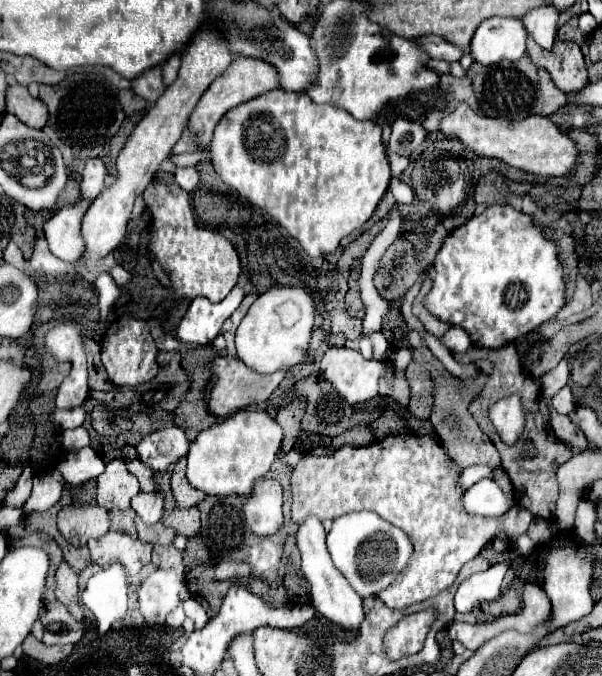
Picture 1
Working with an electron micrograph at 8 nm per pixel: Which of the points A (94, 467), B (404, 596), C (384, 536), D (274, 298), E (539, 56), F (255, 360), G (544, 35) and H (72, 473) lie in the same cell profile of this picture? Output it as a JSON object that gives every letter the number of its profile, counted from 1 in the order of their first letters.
{"A":1,"B":2,"C":3,"D":4,"E":5,"F":4,"G":6,"H":1}

